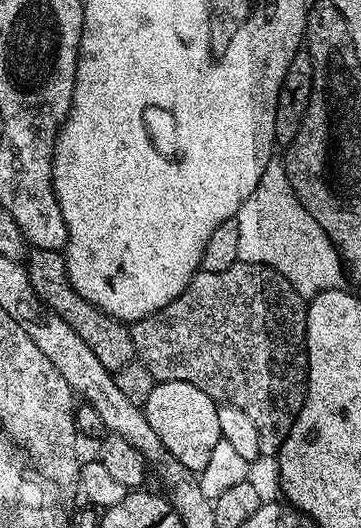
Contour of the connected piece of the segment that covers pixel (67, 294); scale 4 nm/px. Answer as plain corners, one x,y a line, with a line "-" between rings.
33,251
27,257
26,267
30,286
34,286
38,298
42,298
42,302
46,302
46,306
50,306
50,310
54,310
58,318
62,318
62,322
66,322
66,326
70,326
70,330
74,330
74,334
78,334
78,338
82,338
82,342
90,346
90,350
94,350
98,362
102,362
102,366
106,366
108,372
115,374
122,370
122,366
136,359
129,325
123,320
115,320
98,306
86,302
86,298
82,298
82,294
74,290
68,277
68,268
64,265
64,257
60,252

